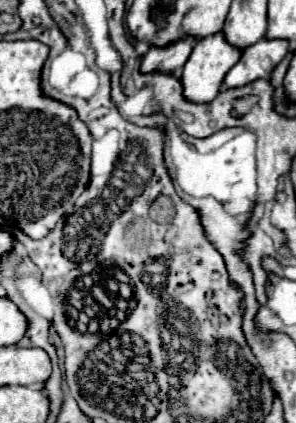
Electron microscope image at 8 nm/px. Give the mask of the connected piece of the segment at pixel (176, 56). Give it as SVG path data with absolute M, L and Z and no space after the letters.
M194 36L178 38L166 46L152 46L142 60L142 72L176 72L182 68L194 48Z

